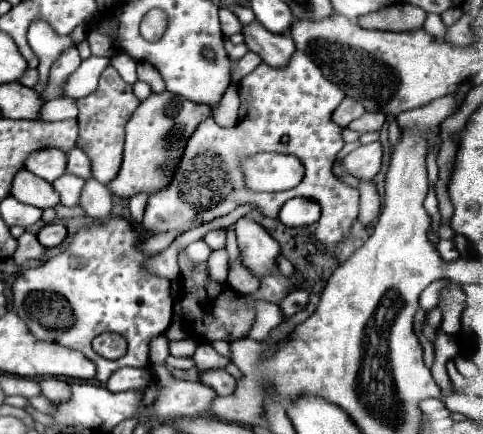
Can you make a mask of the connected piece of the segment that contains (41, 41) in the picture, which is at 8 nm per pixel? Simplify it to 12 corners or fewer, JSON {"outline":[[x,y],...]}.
{"outline":[[34,21],[28,43],[38,55],[38,93],[58,55],[72,47],[70,35],[56,35],[46,21]]}

